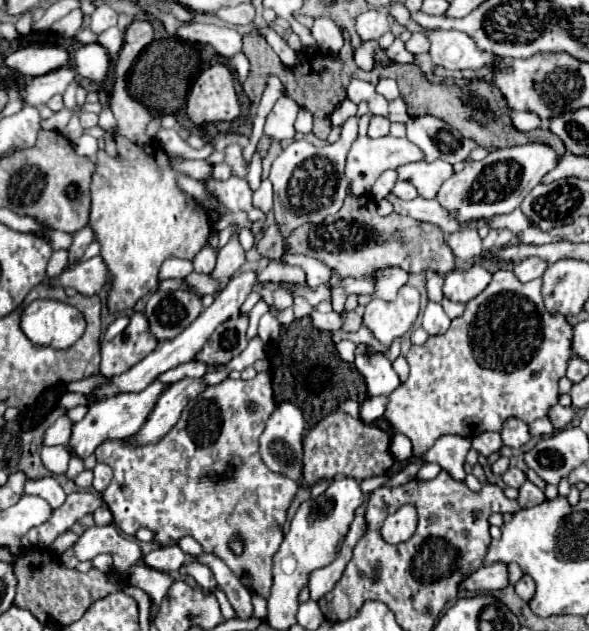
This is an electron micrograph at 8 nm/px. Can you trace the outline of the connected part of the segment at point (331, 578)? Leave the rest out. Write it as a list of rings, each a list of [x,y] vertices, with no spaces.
[[[365,494],[365,504],[363,508],[359,508],[357,512],[357,518],[353,520],[351,528],[349,528],[349,534],[345,536],[343,544],[341,544],[341,550],[337,552],[337,558],[323,566],[323,568],[317,568],[309,574],[309,592],[311,592],[311,600],[321,600],[327,592],[333,590],[333,586],[339,582],[341,574],[343,574],[343,568],[347,566],[347,562],[351,560],[351,552],[353,552],[353,546],[357,544],[359,536],[363,536],[365,532],[365,524],[363,524],[363,514],[365,514],[365,506],[367,506],[367,498],[369,494]]]

